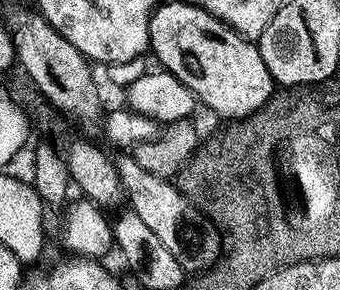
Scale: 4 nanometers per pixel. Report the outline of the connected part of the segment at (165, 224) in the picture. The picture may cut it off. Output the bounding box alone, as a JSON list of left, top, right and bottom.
[116,154,224,273]

